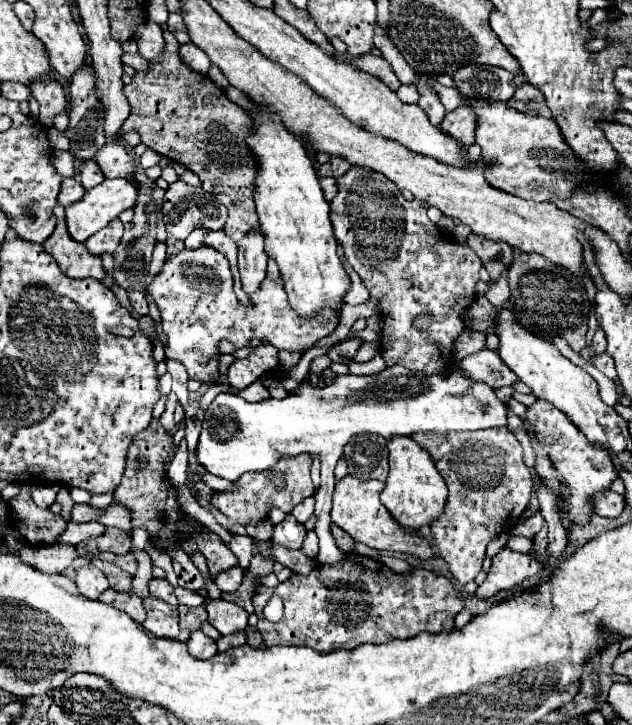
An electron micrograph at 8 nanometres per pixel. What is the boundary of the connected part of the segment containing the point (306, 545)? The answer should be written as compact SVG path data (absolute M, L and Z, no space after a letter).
M315 531L307 533L307 537L305 537L303 545L301 545L301 551L303 551L305 555L309 555L311 559L315 559L315 557L317 557L317 551L319 551L319 546L318 537L317 535L315 535Z

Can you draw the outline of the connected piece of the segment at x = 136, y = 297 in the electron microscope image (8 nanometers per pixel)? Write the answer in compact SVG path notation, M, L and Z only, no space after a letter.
M131 291L131 293L129 293L129 301L131 301L131 307L133 307L139 315L147 315L147 313L149 313L147 297L145 297L143 291Z

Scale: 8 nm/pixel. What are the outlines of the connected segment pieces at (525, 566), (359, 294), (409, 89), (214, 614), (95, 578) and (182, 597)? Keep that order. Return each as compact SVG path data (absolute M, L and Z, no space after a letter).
M503 547L493 557L493 561L495 565L491 567L487 579L475 593L475 597L479 599L491 599L501 591L517 593L517 589L523 589L527 579L539 577L543 571L543 565L539 561L531 559L529 555L515 553L507 547Z
M343 259L343 265L345 265L345 271L349 273L349 277L351 277L351 281L353 281L349 293L345 295L345 303L349 303L349 305L361 305L361 303L367 303L367 301L369 301L369 293L367 293L365 285L361 283L361 277L349 267L349 263L347 263L345 259Z
M415 84L411 85L401 85L399 89L397 89L397 97L401 99L401 101L405 101L408 104L417 104L419 100L419 93Z
M209 601L207 605L207 613L209 613L209 623L221 633L221 635L231 635L237 631L245 631L247 627L247 611L229 603L229 601Z
M93 565L79 567L79 569L77 569L75 583L77 583L79 591L81 591L85 597L89 597L89 599L99 599L99 595L109 589L109 581L107 581L107 577L103 575L103 571L99 571L99 569L93 567Z
M177 587L175 595L177 595L181 605L191 605L193 607L201 601L201 597L197 597L197 591L189 591L189 589L183 589L183 587Z

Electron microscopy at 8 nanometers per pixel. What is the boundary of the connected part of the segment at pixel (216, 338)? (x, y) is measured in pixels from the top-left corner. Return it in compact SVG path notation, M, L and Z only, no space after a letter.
M213 247L183 249L165 259L163 269L147 287L161 313L161 327L167 335L165 357L185 365L189 377L205 385L217 383L219 373L219 343L227 339L235 347L247 347L251 339L269 341L279 351L307 351L315 341L331 335L337 327L337 315L329 309L321 311L317 319L301 319L287 303L283 281L266 277L261 289L251 295L253 307L243 307L235 295L233 275L225 255Z

